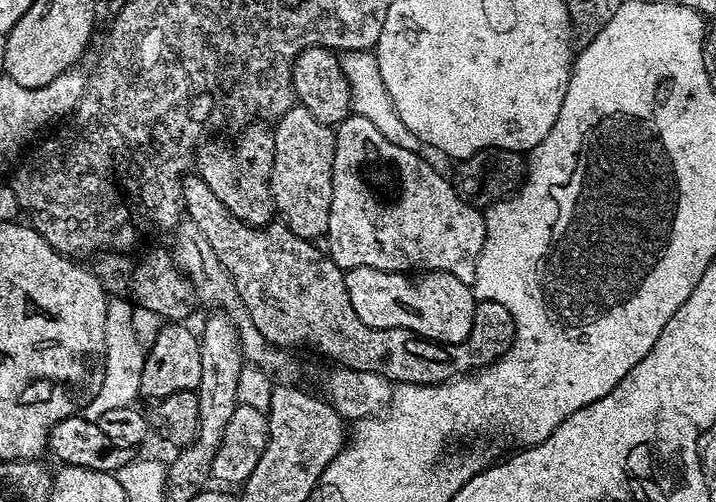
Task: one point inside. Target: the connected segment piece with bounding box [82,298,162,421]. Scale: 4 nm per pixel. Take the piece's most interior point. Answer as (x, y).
(130, 330)

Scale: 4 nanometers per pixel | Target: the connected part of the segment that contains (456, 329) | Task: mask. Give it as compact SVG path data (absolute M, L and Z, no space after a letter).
M358 266L345 271L344 281L350 294L350 302L358 318L362 318L366 326L405 328L427 340L435 340L437 344L457 344L466 338L466 334L470 334L478 301L472 295L471 287L458 282L454 274L405 274Z

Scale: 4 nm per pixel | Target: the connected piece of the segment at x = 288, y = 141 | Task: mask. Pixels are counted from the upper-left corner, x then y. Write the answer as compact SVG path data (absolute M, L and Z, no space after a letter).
M293 106L274 124L274 170L270 178L272 197L279 219L304 240L319 241L327 233L332 197L332 167L336 134L318 122L310 110Z

